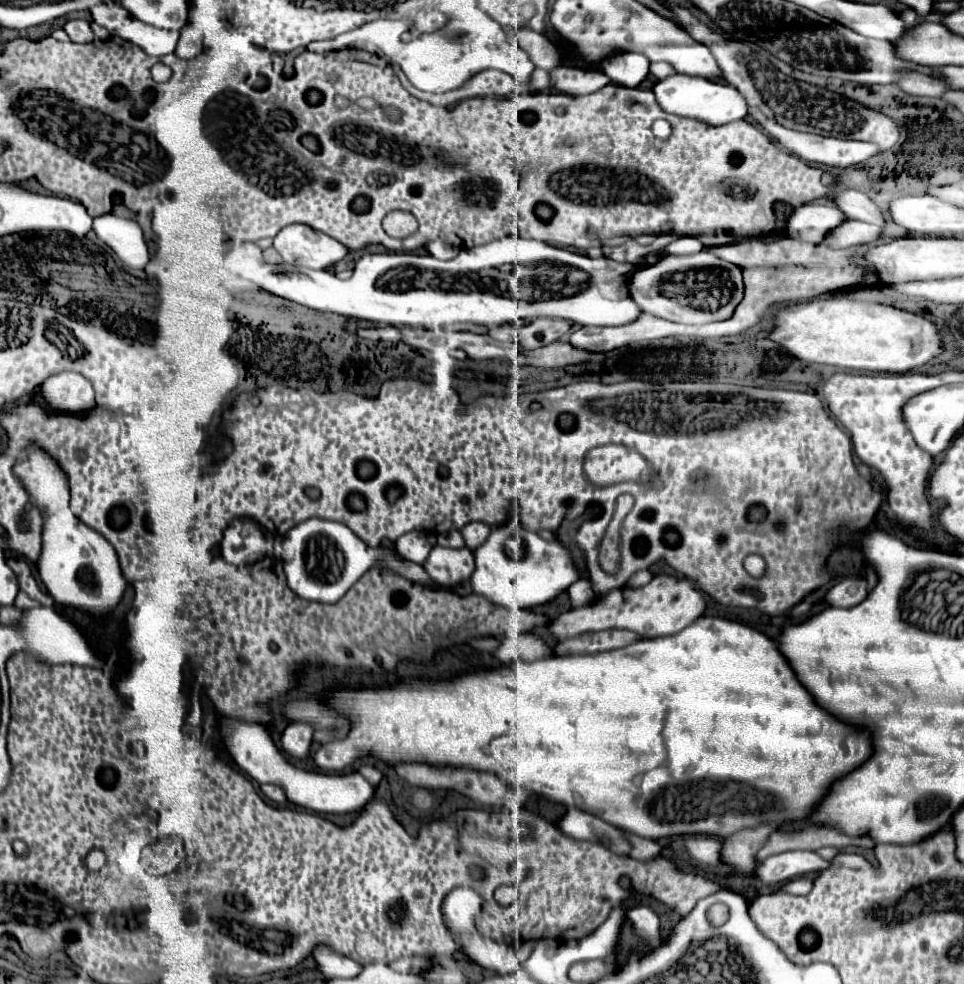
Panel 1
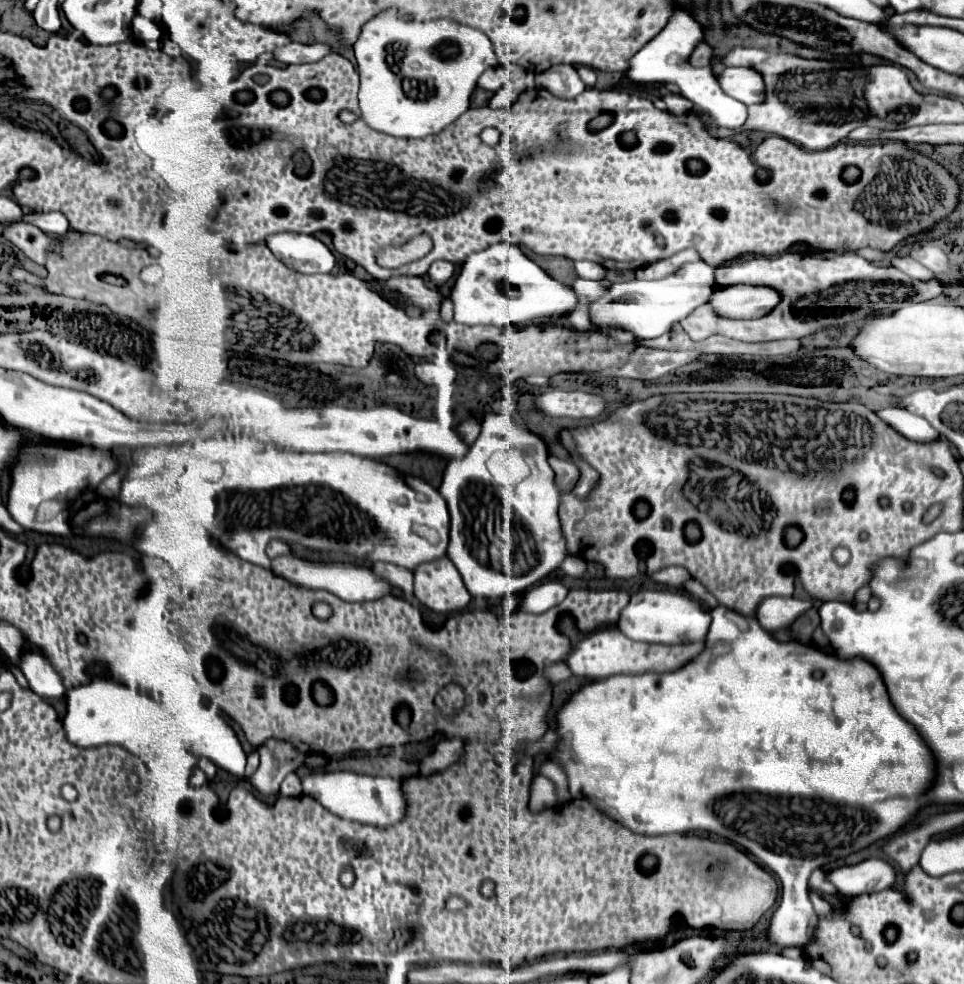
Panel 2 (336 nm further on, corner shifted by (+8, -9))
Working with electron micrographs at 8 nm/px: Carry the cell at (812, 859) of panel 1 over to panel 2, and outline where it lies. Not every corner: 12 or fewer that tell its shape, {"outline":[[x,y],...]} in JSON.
{"outline":[[883,859],[839,867],[827,879],[843,895],[891,889],[895,869]]}

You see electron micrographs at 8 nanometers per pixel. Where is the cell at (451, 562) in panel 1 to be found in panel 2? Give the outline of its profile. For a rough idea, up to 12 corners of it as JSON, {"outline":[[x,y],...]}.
{"outline":[[447,557],[415,571],[415,597],[439,613],[471,601]]}

